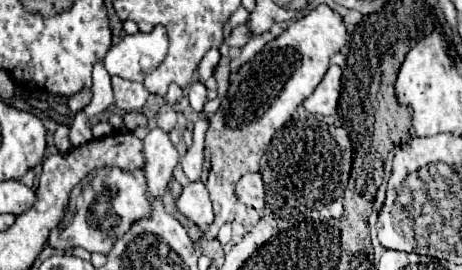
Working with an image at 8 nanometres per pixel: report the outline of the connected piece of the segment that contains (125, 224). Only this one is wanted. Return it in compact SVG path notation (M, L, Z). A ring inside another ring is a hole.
M101 167L89 173L73 191L63 221L53 227L49 245L61 251L83 247L89 253L109 253L113 243L129 231L137 219L147 219L151 211L145 173L141 169L121 171L119 167Z

